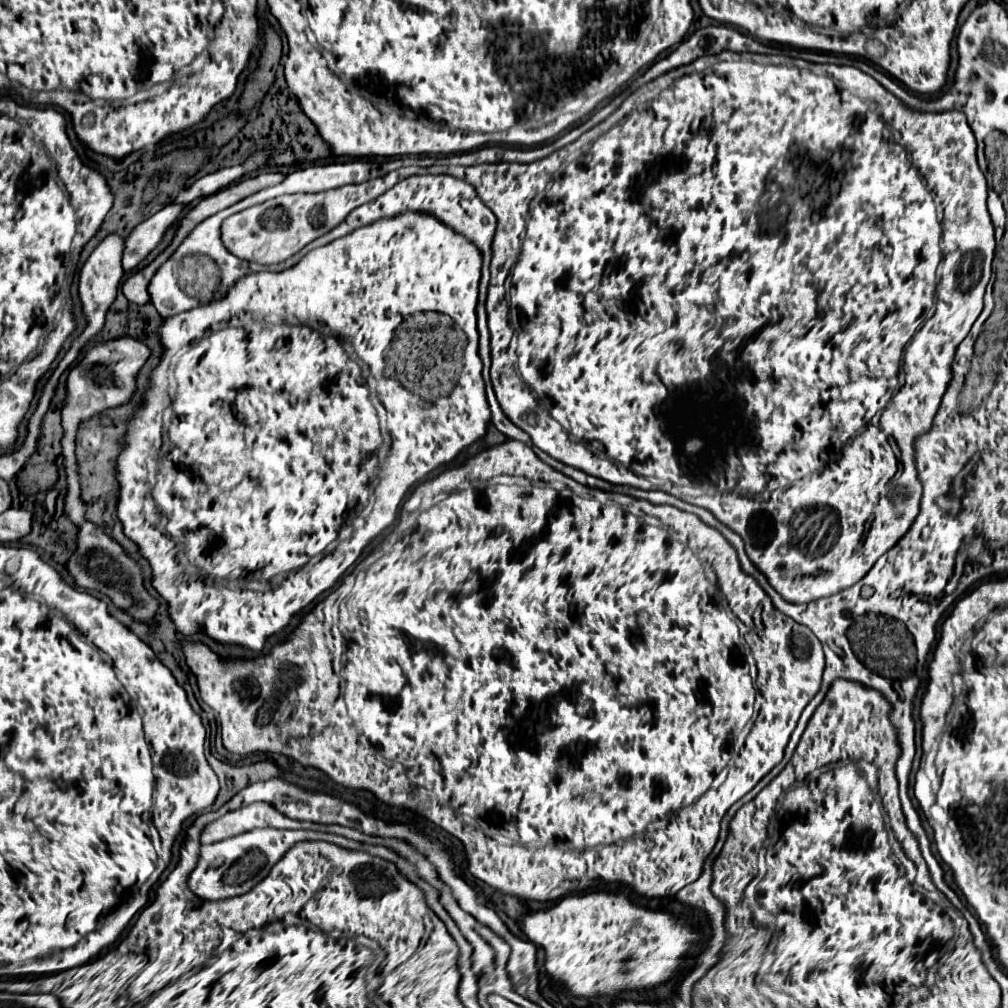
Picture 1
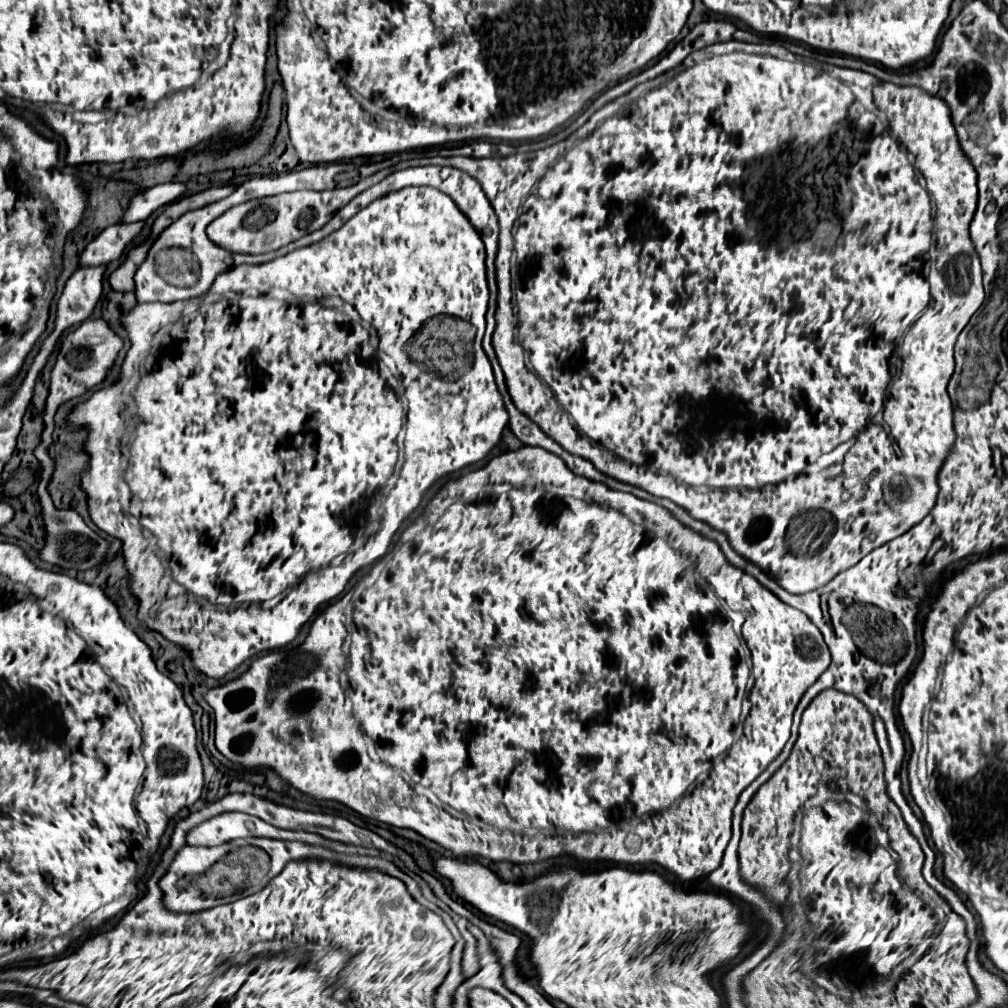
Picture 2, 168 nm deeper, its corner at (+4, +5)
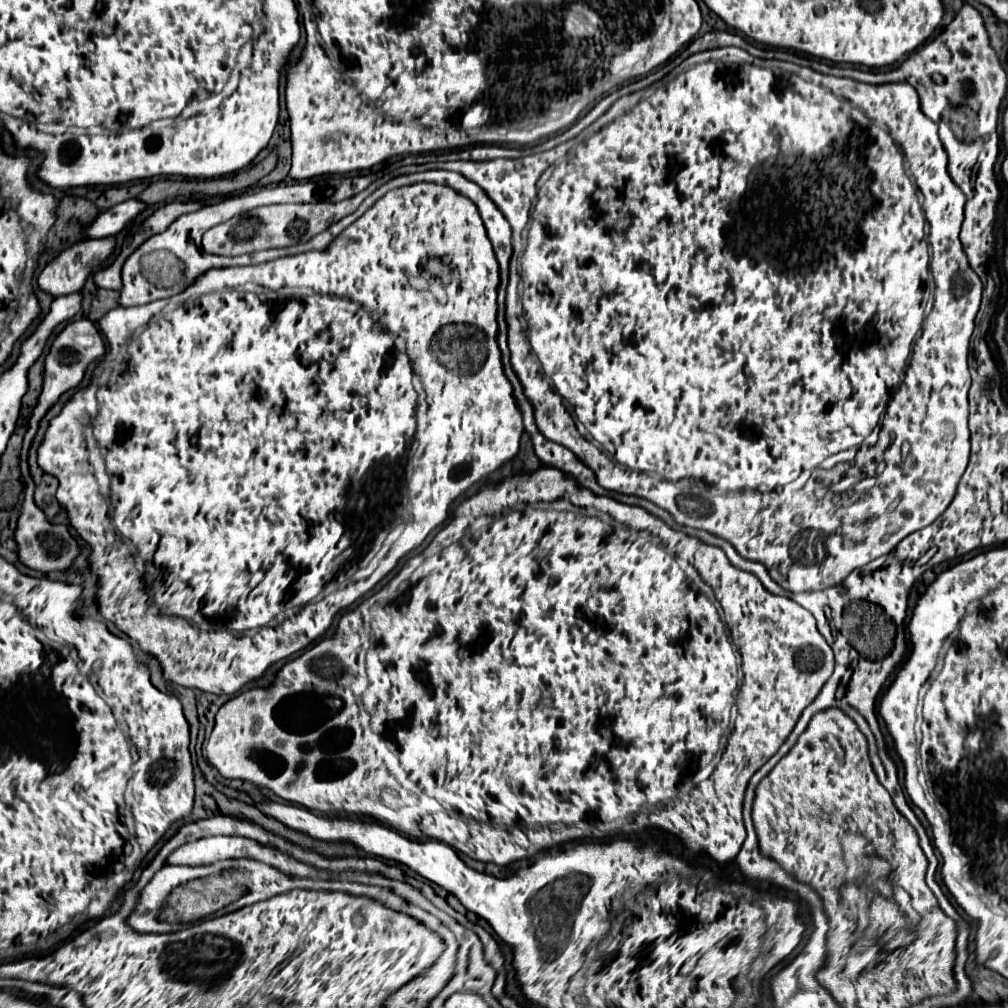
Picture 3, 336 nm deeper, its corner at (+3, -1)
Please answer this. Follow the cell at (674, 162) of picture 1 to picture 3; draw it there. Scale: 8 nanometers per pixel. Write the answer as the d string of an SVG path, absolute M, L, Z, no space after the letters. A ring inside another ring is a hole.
M723 47L717 48L717 50L706 50L688 57L678 67L672 70L665 79L653 84L646 90L639 90L639 92L633 92L633 94L629 94L629 96L619 98L619 100L617 100L597 122L593 122L589 128L585 128L577 138L573 138L573 140L569 140L569 142L565 142L565 144L561 144L561 146L557 146L557 148L553 148L553 150L549 150L549 152L531 154L531 156L523 156L523 158L495 158L495 146L499 145L486 144L486 148L494 150L494 157L485 160L485 162L471 162L471 160L465 162L465 160L457 160L457 162L434 162L423 165L402 166L399 170L395 170L395 172L391 172L391 174L387 174L387 176L375 180L367 190L359 192L357 196L353 196L353 198L349 198L349 200L343 200L343 202L337 202L337 204L325 204L325 202L317 202L317 204L271 204L271 206L253 208L253 210L249 210L249 212L245 212L245 214L241 214L241 216L233 216L233 220L227 220L225 224L213 226L213 228L209 228L209 230L205 232L205 236L203 236L203 248L205 248L205 252L209 252L209 254L219 254L219 256L241 256L241 254L253 254L253 252L269 250L269 248L283 248L283 246L303 244L303 242L311 240L313 236L317 236L319 232L327 230L331 224L335 224L335 222L341 220L343 216L355 212L357 206L359 206L371 192L375 192L381 184L385 184L387 180L391 180L391 178L395 178L395 176L433 169L444 169L463 174L463 176L469 178L471 182L479 184L479 186L487 192L487 196L497 204L497 208L503 212L503 216L511 222L513 254L509 265L509 282L506 290L505 311L508 324L508 347L511 348L511 364L513 364L513 370L517 368L515 372L519 374L519 380L524 388L524 394L529 396L529 400L531 400L531 404L533 404L533 408L535 408L535 420L537 420L539 432L545 434L551 442L557 442L557 444L569 448L585 466L589 466L589 468L595 472L597 482L599 482L605 490L615 490L615 492L621 492L621 494L629 494L629 496L639 496L639 498L651 500L653 504L665 508L679 524L693 526L693 528L705 528L705 530L709 530L711 534L717 534L717 536L729 540L733 546L737 546L739 554L743 554L743 556L749 558L749 560L755 560L755 562L765 564L769 576L771 576L781 588L791 590L791 592L807 592L807 590L825 590L825 588L829 588L829 586L841 584L855 568L861 568L861 566L869 564L871 560L889 554L905 536L909 536L911 532L921 530L921 528L929 526L931 522L935 522L935 520L947 510L947 506L951 504L951 500L955 498L957 484L959 484L959 480L961 480L961 476L963 476L963 472L965 472L965 468L967 468L967 464L969 464L969 428L967 428L969 406L967 406L967 394L969 394L969 386L971 386L971 374L969 374L968 368L968 355L971 332L973 332L973 320L975 320L975 314L977 314L977 310L979 310L983 284L981 284L979 276L971 270L971 266L969 266L969 262L967 262L967 256L965 256L965 252L963 252L963 246L961 246L961 242L959 242L959 230L961 230L961 222L963 222L965 194L963 194L963 192L959 190L959 186L949 178L949 172L947 172L947 152L943 150L943 144L941 144L941 140L939 140L937 124L931 122L931 120L921 112L919 96L917 96L915 88L909 86L909 84L863 84L863 82L857 82L857 80L849 80L847 77L841 78L821 74L812 68L799 66L791 62L757 58L741 48ZM705 54L709 54L706 60ZM747 60L749 60L749 62L747 62ZM679 67L685 68L685 72L679 74ZM773 68L775 68L775 70L773 70ZM773 74L775 74L775 76L773 76ZM817 80L819 80L819 82L817 82ZM666 82L667 84L665 84ZM649 90L652 91L651 94L647 94ZM903 158L905 158L905 162L903 162ZM553 164L557 164L555 170L551 170L551 174L543 174L543 172L545 172L549 166L553 166ZM905 171L909 176L905 174ZM909 178L912 178L917 188L911 184ZM937 192L939 192L939 208L937 208ZM943 202L945 202L945 206L943 206ZM921 322L923 322L923 324L921 324ZM529 342L531 342L531 348L533 348L533 352L535 352L537 356L533 356L533 352L531 352L531 348L529 348ZM937 356L939 356L939 362L937 362ZM537 358L539 358L541 364L537 364ZM907 358L909 358L909 360L907 360ZM941 358L943 358L943 370L941 370ZM905 360L907 360L907 364L905 364ZM903 368L905 368L905 372L903 372ZM901 372L903 372L903 374L901 374ZM899 376L901 376L901 384L899 384ZM889 388L897 388L897 392L893 392L891 398ZM888 400L889 404L887 404ZM567 408L569 408L571 412L569 412ZM883 408L885 408L885 412L883 412ZM879 416L883 416L879 440L877 440L875 446L865 448L865 456L863 456L863 458L865 458L865 466L863 466L863 462L857 460L857 478L855 478L851 466L837 466L837 468L831 470L831 472L817 468L817 466L819 466L825 458L829 458L831 454L837 454L837 452L841 452L841 450L859 446L859 444L873 432L873 428L877 426ZM587 438L593 438L593 441L587 440ZM905 442L911 444L909 460L901 460L901 446L903 446ZM867 452L871 452L871 454L867 454ZM879 462L885 462L885 468L881 468L881 472L871 472L871 466L875 468ZM811 468L815 468L815 470L813 470L813 474L809 476L809 480L807 480L807 484L805 484L803 488L791 490L789 486L781 486L781 484L789 484L789 482L795 480L803 470L811 470ZM863 468L867 468L867 470L863 470ZM849 476L851 476L851 482L847 482ZM865 478L871 478L869 488L861 488L861 482L863 482ZM843 482L845 482L845 484L843 484ZM855 482L857 482L857 490L853 490L853 484L855 484ZM775 486L781 486L781 488L775 488ZM847 486L849 486L849 488L847 488ZM761 488L775 488L775 490L761 490ZM713 490L715 490L715 492L713 492ZM739 490L757 490L757 492L739 492ZM719 492L725 492L725 494L731 492L731 494L725 496L725 494L719 494ZM679 494L681 494L681 496L679 496ZM685 494L687 494L687 496L685 496ZM795 494L797 494L797 496L795 496ZM677 496L679 496L679 498L677 498ZM809 502L811 502L811 520L809 520ZM677 504L679 504L681 508L679 508ZM681 510L687 512L687 514L691 514L691 516L683 514ZM693 516L695 516L695 518L693 518ZM703 516L705 516L705 518L703 518ZM829 516L837 516L835 522L839 522L839 518L843 518L850 519L851 523L844 524L840 533L829 534L829 532L827 532L827 530L829 530ZM805 522L807 522L807 524L805 524ZM799 524L803 524L803 528L801 528ZM791 526L795 526L795 528L791 528ZM737 528L739 528L739 530L737 530ZM741 528L743 528L743 530L741 530ZM787 530L789 530L789 532L795 532L795 530L801 532L801 530L803 530L803 544L823 544L823 546L809 546L809 548L815 548L815 554L821 552L821 550L825 550L827 554L807 556L807 554L803 552L803 556L797 556L797 544L793 544L793 538L795 538L797 534L787 534ZM737 532L739 532L739 534L737 534ZM823 532L829 534L829 536L825 538ZM741 540L743 540L743 544L741 544ZM793 556L797 556L797 560L793 560ZM769 560L785 560L785 562L783 562L783 564L771 564Z

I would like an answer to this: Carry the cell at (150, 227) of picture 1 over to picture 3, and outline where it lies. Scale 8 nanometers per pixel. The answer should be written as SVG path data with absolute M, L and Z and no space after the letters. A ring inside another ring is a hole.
M115 238L83 240L55 256L39 274L39 288L51 298L79 292L87 276L113 254Z

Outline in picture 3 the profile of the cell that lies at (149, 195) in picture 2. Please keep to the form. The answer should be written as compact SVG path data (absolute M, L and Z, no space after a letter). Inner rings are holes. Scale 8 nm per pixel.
M125 200L109 210L103 210L97 214L97 220L85 228L85 238L105 238L115 236L129 220L133 220L141 210L145 208L143 202L137 200Z

